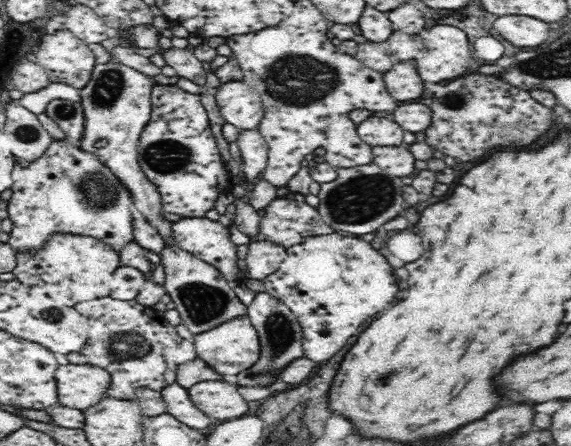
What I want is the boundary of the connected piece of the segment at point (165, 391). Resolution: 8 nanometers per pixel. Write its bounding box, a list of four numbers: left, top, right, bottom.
[160,382,212,430]

